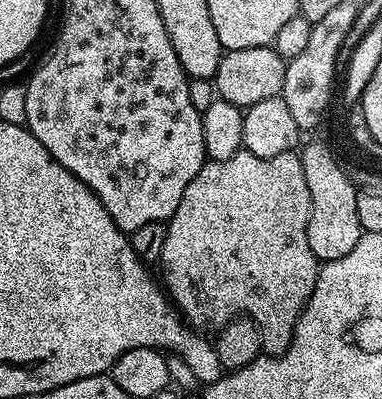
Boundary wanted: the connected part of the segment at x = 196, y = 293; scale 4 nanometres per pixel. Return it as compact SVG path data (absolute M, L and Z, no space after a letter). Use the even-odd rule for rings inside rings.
M242 149L226 160L209 159L205 162L199 173L195 173L191 185L183 189L183 201L179 201L179 209L175 209L173 216L167 220L167 241L163 241L163 254L159 264L162 275L160 278L167 284L167 294L173 306L180 311L182 319L198 332L216 333L226 327L232 319L248 317L259 329L262 352L274 357L283 354L291 345L297 318L301 316L302 309L315 289L319 270L319 260L315 253L311 253L311 245L307 245L307 221L310 217L311 193L307 189L307 177L303 177L301 157L296 150L279 153L275 157L255 157L255 153Z

